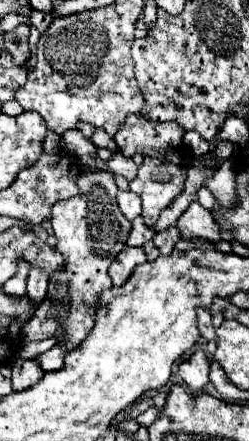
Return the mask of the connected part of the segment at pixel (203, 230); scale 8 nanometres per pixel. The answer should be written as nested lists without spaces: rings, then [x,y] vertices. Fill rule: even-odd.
[[[194,201],[178,219],[176,223],[178,231],[182,237],[192,239],[192,237],[200,237],[206,239],[210,243],[218,243],[220,241],[220,229],[214,223],[214,217],[208,209],[204,209],[198,201]]]

